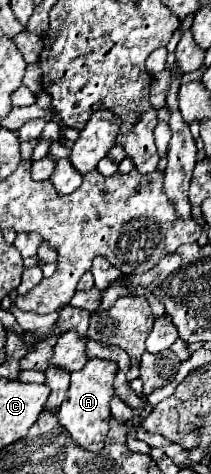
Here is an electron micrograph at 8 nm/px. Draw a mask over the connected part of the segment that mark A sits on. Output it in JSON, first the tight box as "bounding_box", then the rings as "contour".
{"bounding_box":[57,358,117,452],"contour":[[[89,358],[79,372],[71,374],[71,386],[63,404],[57,410],[57,420],[71,434],[75,444],[79,444],[85,450],[99,452],[103,448],[103,440],[109,428],[107,420],[111,416],[109,400],[113,396],[115,374],[117,374],[117,364],[101,358]]]}

